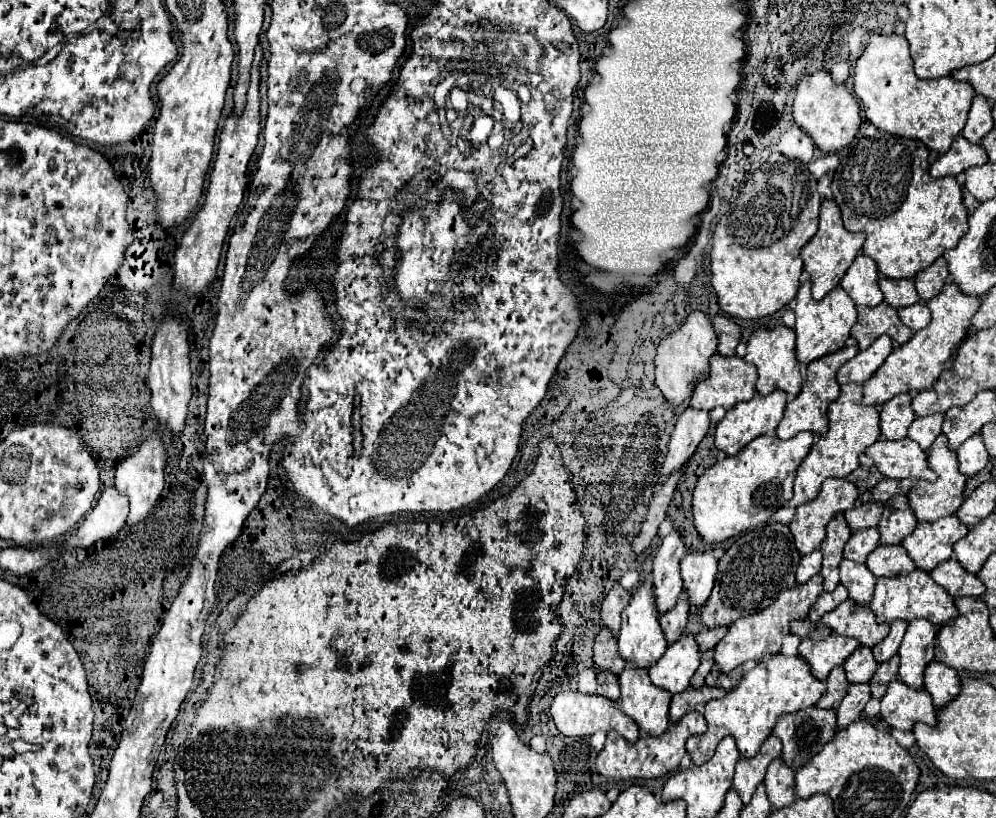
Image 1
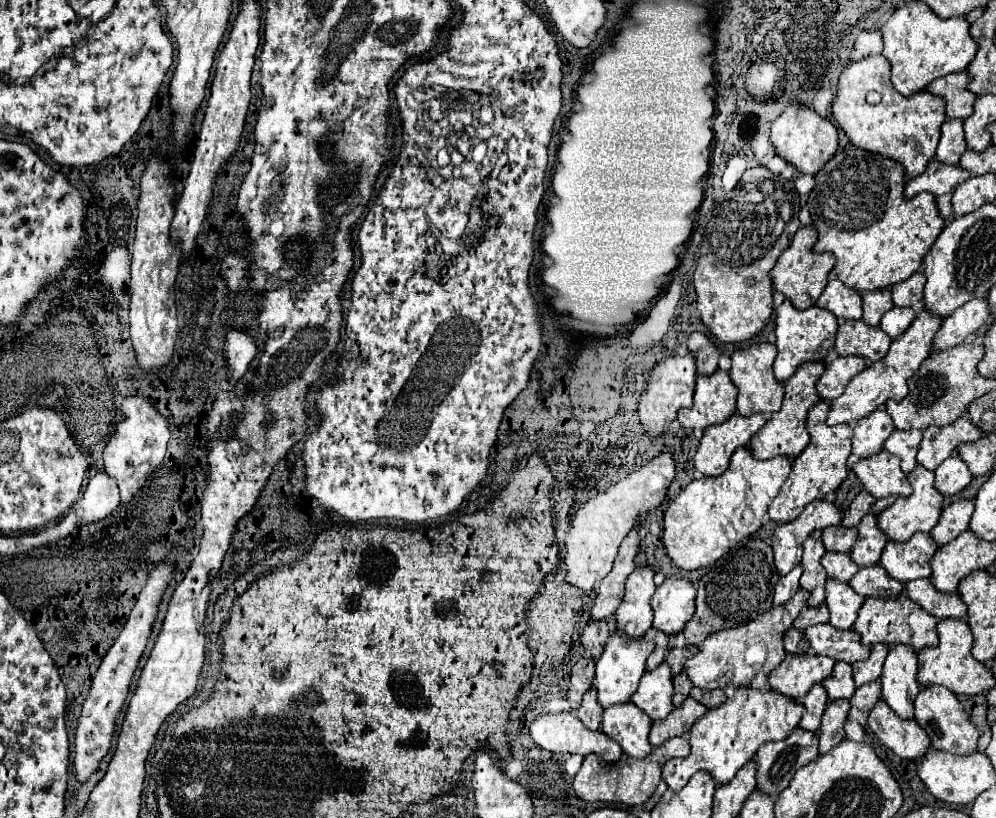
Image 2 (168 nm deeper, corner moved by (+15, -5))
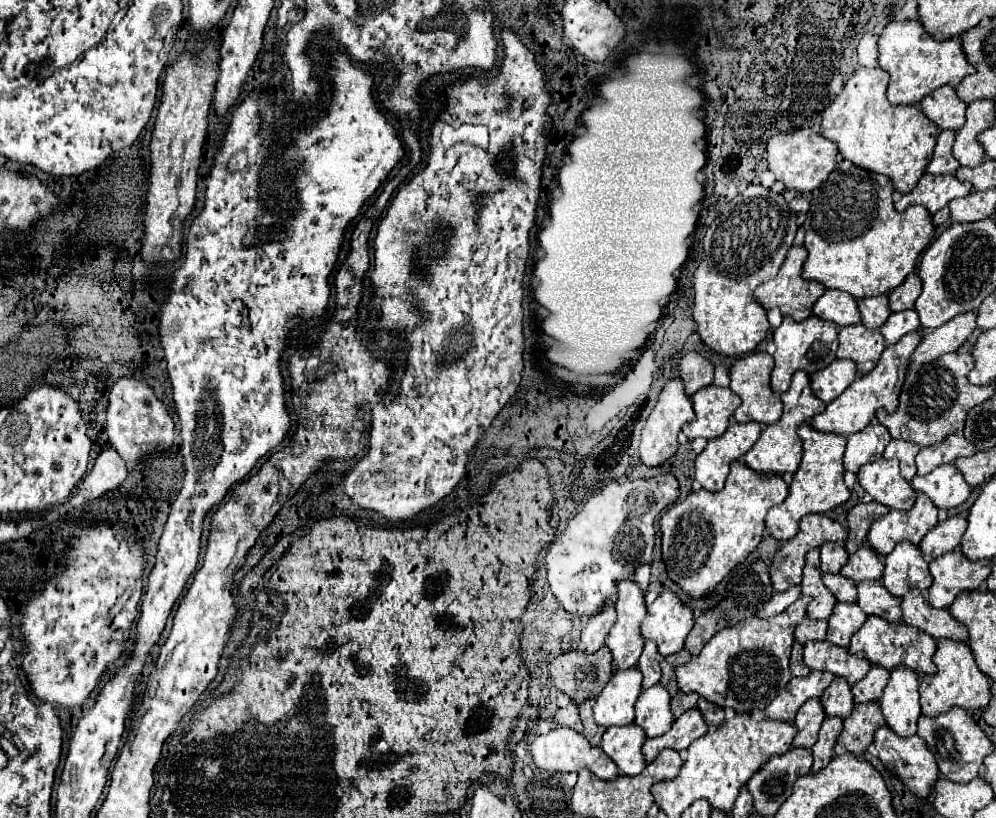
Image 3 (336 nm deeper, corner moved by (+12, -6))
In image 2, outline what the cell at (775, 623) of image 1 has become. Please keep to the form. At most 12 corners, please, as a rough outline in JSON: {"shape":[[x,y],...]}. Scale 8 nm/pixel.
{"shape":[[808,590],[710,634],[684,664],[704,690],[750,685],[786,658]]}

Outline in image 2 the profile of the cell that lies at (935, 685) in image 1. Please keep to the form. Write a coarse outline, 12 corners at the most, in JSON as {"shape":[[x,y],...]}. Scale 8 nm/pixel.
{"shape":[[944,686],[914,702],[932,750],[968,756],[980,730]]}

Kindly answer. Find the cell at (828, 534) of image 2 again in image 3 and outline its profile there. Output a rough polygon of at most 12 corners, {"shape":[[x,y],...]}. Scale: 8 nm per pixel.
{"shape":[[823,543],[821,571],[839,573],[849,553],[841,543]]}

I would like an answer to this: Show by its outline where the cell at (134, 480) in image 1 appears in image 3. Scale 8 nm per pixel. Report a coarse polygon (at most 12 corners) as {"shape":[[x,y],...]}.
{"shape":[[119,379],[107,435],[133,471],[175,425],[153,389]]}

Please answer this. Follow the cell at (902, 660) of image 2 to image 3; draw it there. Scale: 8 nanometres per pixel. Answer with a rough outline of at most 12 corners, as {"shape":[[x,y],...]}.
{"shape":[[907,665],[891,671],[879,699],[885,723],[917,733],[919,677]]}

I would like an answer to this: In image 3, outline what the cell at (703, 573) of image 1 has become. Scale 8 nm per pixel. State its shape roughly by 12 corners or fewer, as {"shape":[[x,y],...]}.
{"shape":[[665,589],[647,609],[643,639],[663,657],[683,649],[693,611]]}

